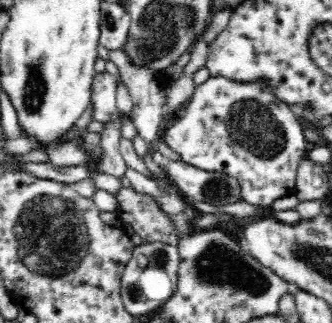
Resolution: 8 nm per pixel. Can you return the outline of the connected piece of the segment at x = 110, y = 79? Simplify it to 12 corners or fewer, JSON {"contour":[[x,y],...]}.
{"contour":[[95,73],[91,88],[92,119],[112,120],[116,76]]}

